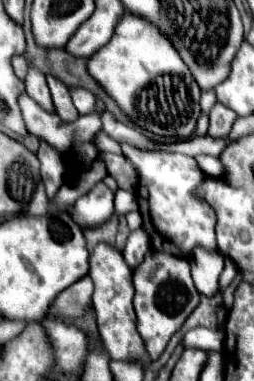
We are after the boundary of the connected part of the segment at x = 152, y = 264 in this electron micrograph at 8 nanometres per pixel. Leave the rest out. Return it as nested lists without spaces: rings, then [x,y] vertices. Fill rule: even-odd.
[[[149,251],[145,261],[133,271],[133,283],[135,283],[135,313],[137,313],[137,325],[139,333],[147,345],[149,357],[155,361],[163,353],[163,345],[169,341],[169,337],[185,323],[185,319],[191,315],[191,311],[199,305],[199,291],[193,285],[189,261],[171,253],[159,253]]]

